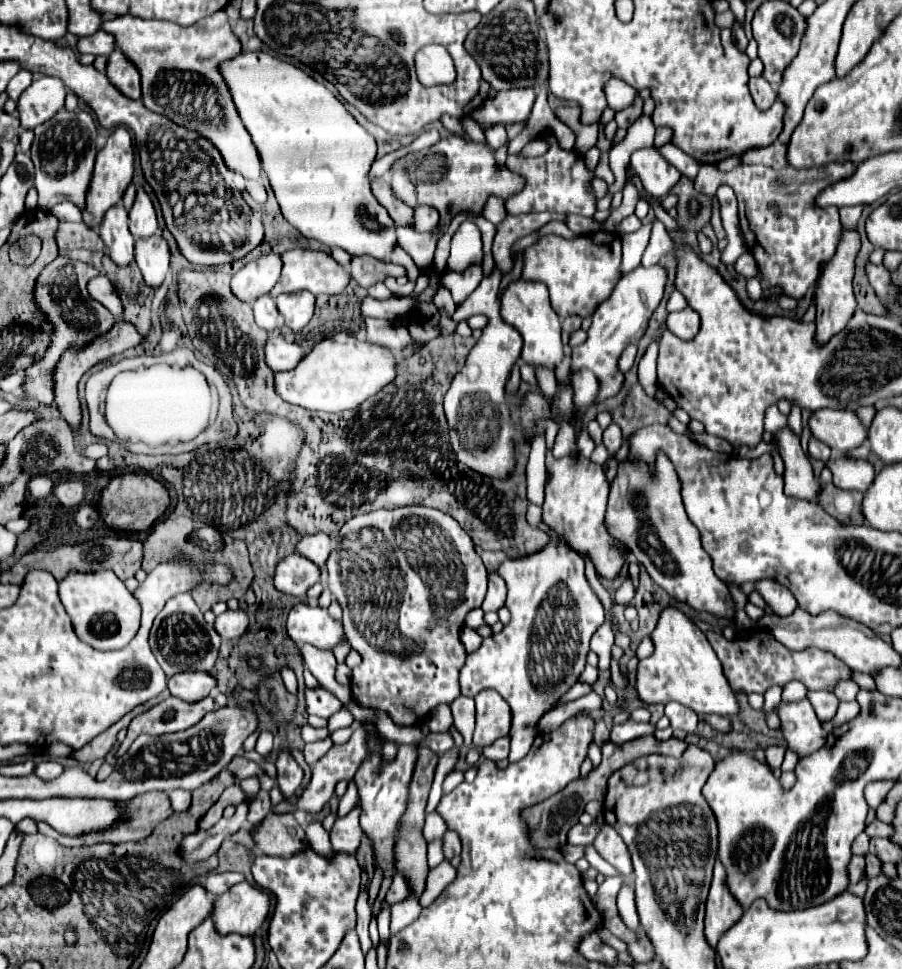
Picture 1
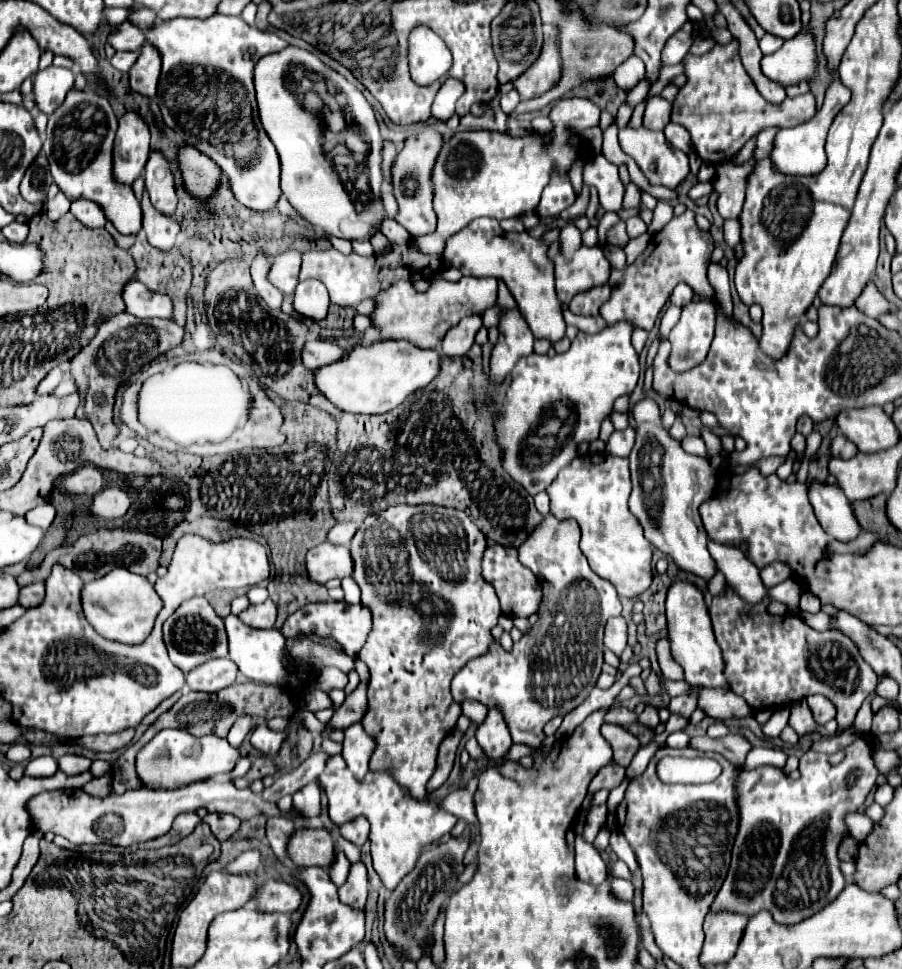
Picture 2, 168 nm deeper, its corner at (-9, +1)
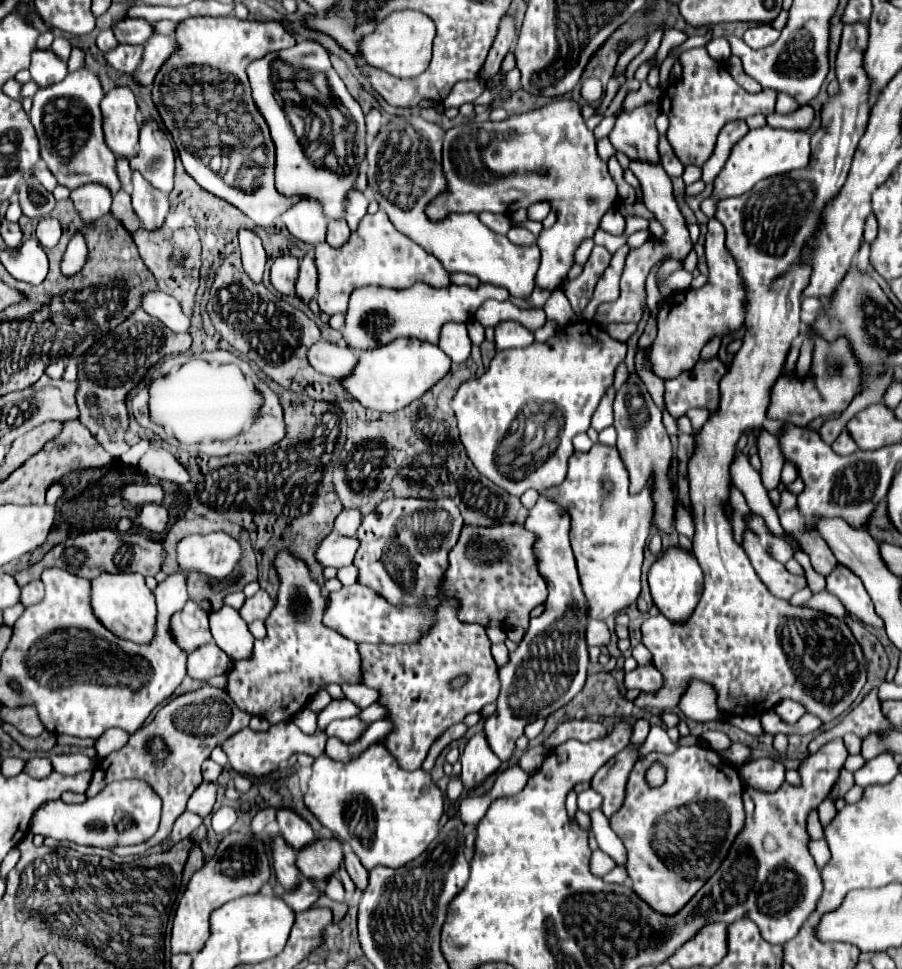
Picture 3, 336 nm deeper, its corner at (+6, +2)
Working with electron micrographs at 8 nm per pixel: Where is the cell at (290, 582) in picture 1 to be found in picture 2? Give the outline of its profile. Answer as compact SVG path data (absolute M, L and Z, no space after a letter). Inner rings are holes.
M322 542L306 554L308 576L312 582L328 582L330 578L346 578L352 574L350 546Z

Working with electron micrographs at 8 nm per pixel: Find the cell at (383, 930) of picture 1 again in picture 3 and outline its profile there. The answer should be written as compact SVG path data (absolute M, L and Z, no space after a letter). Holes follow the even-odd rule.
M373 743L353 763L333 761L327 755L317 757L313 763L313 775L309 779L309 789L305 793L305 805L323 827L331 829L337 837L351 845L367 871L379 865L395 869L409 863L413 857L419 857L421 851L433 841L433 837L437 837L439 819L443 815L443 793L431 781L429 773L425 773L423 769L417 769L413 773L403 771L383 743Z

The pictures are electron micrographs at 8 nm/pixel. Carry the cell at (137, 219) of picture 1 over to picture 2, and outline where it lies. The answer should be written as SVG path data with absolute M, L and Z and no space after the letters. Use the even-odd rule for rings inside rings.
M152 152L144 170L144 180L146 180L146 188L150 194L152 204L172 216L178 204L178 196L176 196L176 186L174 186L174 172L172 172L172 164L160 154L160 152Z

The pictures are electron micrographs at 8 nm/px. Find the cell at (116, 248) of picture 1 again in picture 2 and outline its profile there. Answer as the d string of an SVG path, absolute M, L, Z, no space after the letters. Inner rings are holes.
M72 88L66 100L48 118L44 150L48 152L54 182L60 186L66 198L76 200L84 196L94 200L104 208L106 218L114 222L122 234L138 234L142 226L140 202L132 188L118 186L112 174L112 146L116 126L118 118L106 96L96 94L94 88Z

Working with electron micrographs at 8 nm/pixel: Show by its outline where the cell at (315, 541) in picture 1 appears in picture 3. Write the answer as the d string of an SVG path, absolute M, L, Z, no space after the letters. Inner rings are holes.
M345 509L337 515L335 523L333 523L333 531L345 537L353 537L357 531L357 525L361 525L361 513L357 513L355 509Z

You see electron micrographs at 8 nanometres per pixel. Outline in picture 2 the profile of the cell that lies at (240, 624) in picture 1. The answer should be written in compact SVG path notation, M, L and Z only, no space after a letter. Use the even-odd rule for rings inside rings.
M266 600L264 604L250 606L242 614L238 614L240 620L248 626L256 628L274 628L276 622L276 604L272 600Z

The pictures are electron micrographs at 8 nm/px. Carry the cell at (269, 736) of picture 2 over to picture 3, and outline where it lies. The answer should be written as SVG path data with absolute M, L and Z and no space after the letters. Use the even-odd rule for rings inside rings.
M281 721L277 725L271 725L267 731L259 733L253 731L249 727L241 729L241 733L229 737L227 741L223 741L223 751L229 757L229 765L245 775L269 775L283 763L287 761L291 755L295 753L309 753L317 758L324 753L327 742L327 735L325 732L317 732L314 735L305 735L301 733L301 729L297 729L297 725L293 721Z

